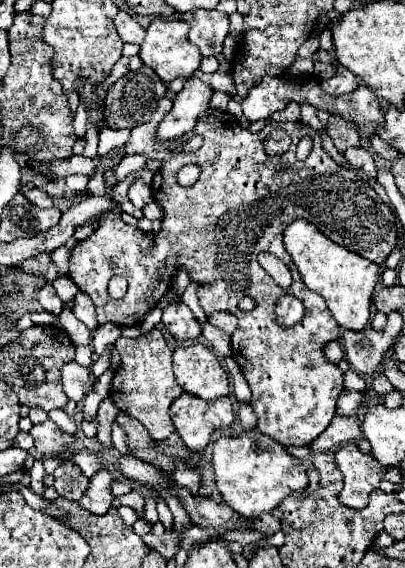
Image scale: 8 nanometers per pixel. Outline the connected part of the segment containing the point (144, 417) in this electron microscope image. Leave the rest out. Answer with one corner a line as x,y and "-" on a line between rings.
153,330
147,336
129,340
119,338
115,342
115,348
121,356
121,364
117,368
117,374
111,382
111,398
117,404
117,408
133,418
137,418
153,436
153,440
165,440
171,432
175,432
175,426
169,416
169,406
175,398
181,396
183,388
177,384
173,376
173,360
171,350
167,348
167,342
159,330

